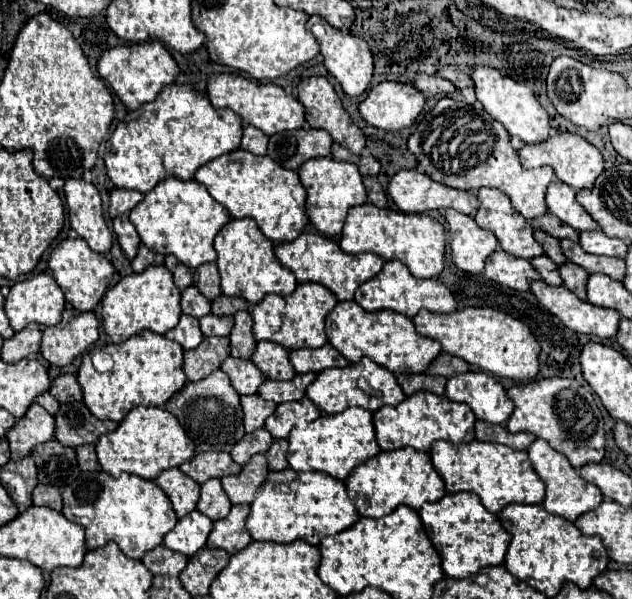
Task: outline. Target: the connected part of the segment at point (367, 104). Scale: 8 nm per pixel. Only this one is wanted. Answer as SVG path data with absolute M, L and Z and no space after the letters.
M383 81L359 103L361 117L379 129L399 131L409 127L425 105L423 93L411 83Z

